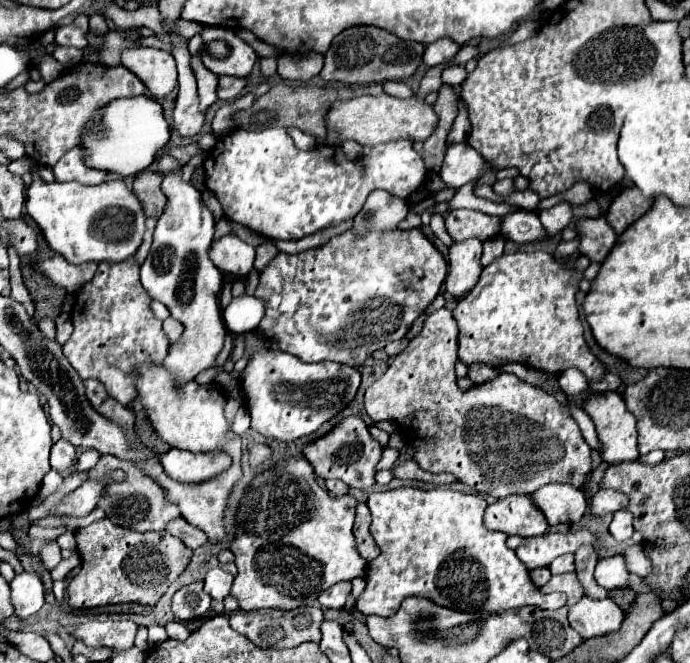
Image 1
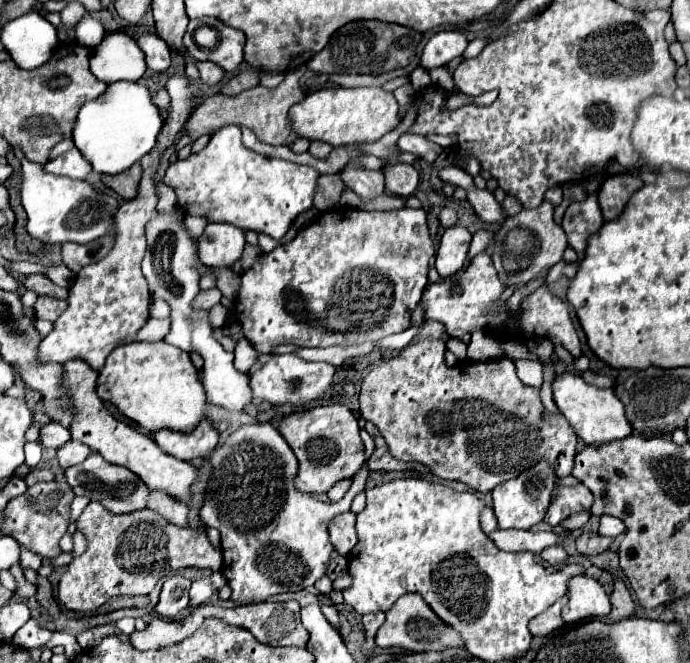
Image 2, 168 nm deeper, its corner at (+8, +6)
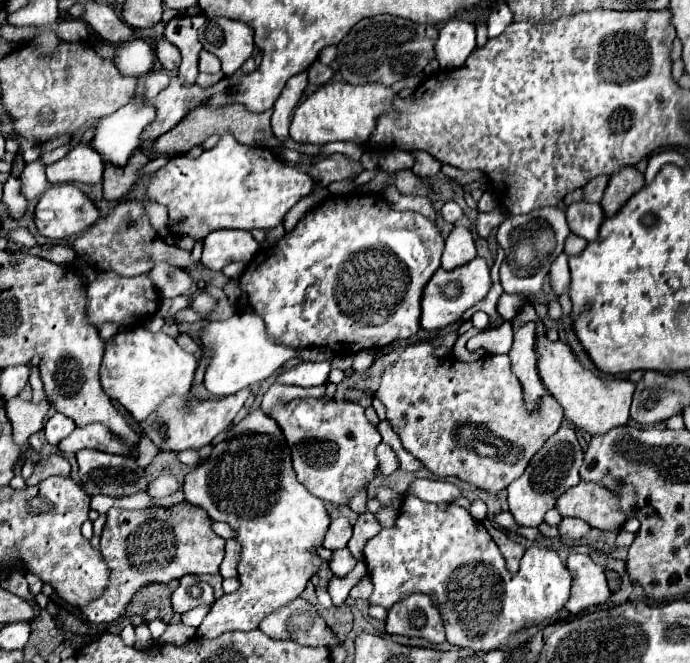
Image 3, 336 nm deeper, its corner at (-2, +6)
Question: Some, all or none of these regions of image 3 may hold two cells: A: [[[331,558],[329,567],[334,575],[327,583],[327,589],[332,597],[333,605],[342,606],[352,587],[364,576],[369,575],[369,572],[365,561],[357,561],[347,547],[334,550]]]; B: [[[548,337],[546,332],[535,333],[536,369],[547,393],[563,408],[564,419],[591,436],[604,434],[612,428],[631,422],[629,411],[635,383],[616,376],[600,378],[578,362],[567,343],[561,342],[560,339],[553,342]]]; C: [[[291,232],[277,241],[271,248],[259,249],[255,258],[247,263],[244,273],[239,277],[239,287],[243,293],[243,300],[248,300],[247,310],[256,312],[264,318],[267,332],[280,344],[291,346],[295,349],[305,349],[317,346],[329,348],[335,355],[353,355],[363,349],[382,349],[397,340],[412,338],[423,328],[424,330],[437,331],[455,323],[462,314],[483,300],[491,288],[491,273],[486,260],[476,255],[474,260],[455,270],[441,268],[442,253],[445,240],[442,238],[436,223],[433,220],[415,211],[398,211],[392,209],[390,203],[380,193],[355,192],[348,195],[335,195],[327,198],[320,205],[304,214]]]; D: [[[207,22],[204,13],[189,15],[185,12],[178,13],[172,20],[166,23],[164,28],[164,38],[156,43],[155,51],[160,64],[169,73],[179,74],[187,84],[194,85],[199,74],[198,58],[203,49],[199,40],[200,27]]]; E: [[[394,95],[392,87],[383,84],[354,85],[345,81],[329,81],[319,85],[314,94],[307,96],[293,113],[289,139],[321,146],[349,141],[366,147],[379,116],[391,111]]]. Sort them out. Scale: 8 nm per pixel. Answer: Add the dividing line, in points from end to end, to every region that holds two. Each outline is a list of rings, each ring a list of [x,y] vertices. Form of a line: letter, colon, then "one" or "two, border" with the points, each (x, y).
A: two, border (357, 561), (348, 573), (343, 576), (333, 576)
B: one
C: two, border (440, 268), (423, 286), (419, 299), (418, 322), (420, 328)
D: two, border (163, 39), (165, 38), (171, 43), (180, 54), (180, 63), (176, 71)
E: one

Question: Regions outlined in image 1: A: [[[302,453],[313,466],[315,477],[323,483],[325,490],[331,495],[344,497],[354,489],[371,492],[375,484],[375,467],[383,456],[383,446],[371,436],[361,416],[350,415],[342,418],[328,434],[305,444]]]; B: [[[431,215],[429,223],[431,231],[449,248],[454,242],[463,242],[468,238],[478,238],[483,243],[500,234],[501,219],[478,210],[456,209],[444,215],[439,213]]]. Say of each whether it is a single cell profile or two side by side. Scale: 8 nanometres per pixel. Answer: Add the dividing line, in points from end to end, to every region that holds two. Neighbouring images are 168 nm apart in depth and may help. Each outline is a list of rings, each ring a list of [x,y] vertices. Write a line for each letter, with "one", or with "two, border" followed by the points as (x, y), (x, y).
A: two, border (323, 483), (328, 479), (339, 479), (352, 489)
B: two, border (444, 215), (444, 226), (453, 242)

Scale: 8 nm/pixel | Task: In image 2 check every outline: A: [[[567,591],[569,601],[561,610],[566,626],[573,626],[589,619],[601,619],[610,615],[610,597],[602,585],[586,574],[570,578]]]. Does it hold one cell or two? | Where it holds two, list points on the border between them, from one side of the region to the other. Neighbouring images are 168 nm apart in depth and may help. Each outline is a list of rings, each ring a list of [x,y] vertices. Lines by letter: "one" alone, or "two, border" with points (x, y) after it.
A: one

